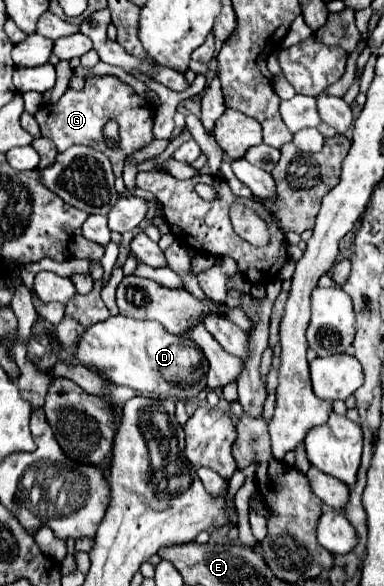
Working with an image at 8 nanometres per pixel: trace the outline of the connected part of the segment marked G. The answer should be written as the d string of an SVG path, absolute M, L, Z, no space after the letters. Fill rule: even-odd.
M91 75L91 77L87 77L83 91L67 89L65 95L57 103L45 105L35 113L35 119L41 127L41 135L51 139L57 145L59 153L69 149L75 143L103 149L103 153L111 159L115 177L121 177L125 157L131 151L145 147L153 139L153 133L151 133L153 117L155 115L153 115L153 109L149 107L149 103L143 97L139 97L129 85L121 83L113 75L103 75L103 77ZM109 121L115 121L119 125L119 145L115 149L107 147L105 137L103 137L103 127Z

